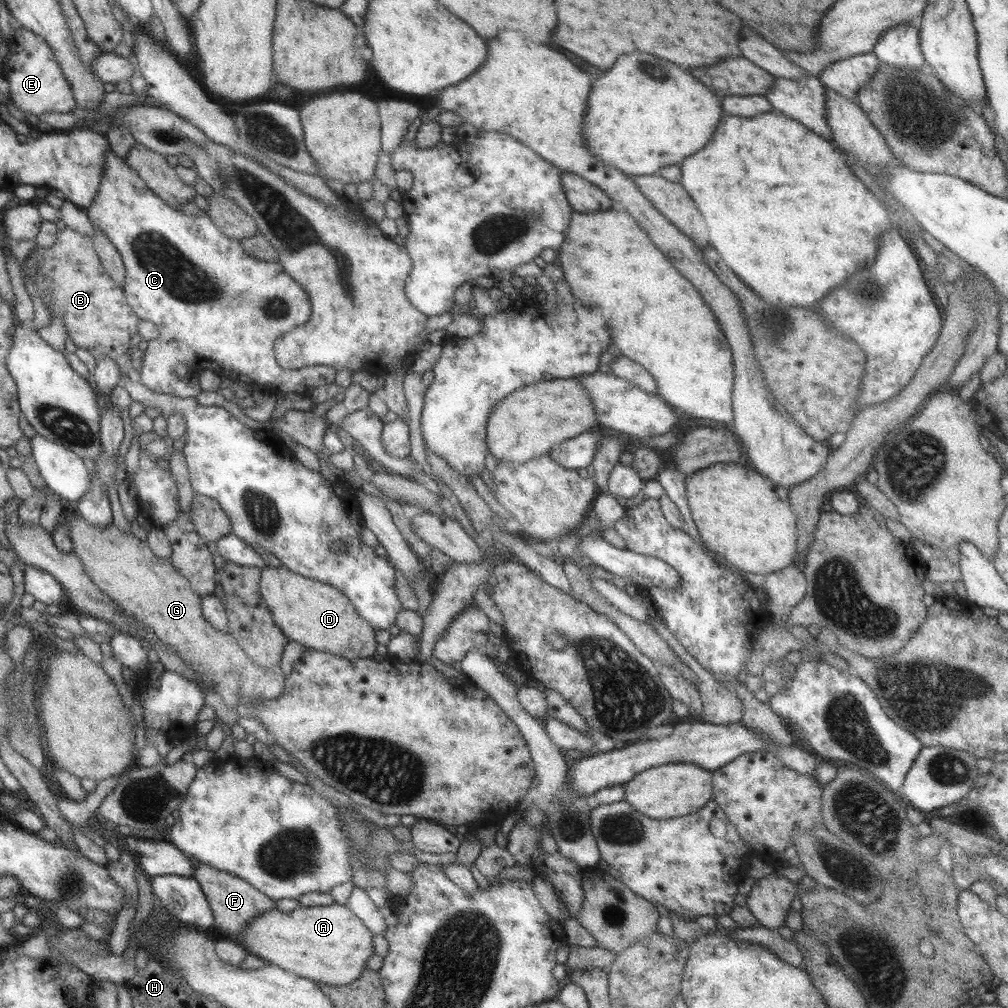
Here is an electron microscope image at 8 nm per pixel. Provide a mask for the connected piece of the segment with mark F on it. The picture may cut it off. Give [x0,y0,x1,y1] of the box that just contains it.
[193,861,278,937]

